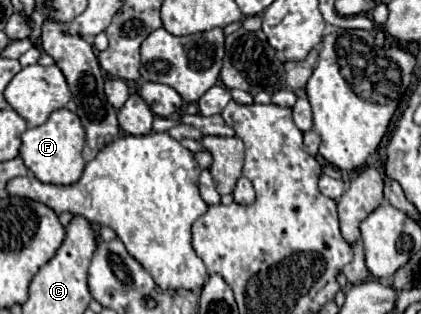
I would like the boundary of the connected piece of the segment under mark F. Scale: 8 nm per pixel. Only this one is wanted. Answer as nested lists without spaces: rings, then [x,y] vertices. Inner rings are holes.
[[[62,108],[50,114],[50,118],[36,128],[28,128],[22,134],[22,146],[20,156],[32,174],[44,182],[44,184],[72,184],[82,176],[84,160],[82,160],[82,148],[86,142],[86,132],[82,128],[80,118]]]

